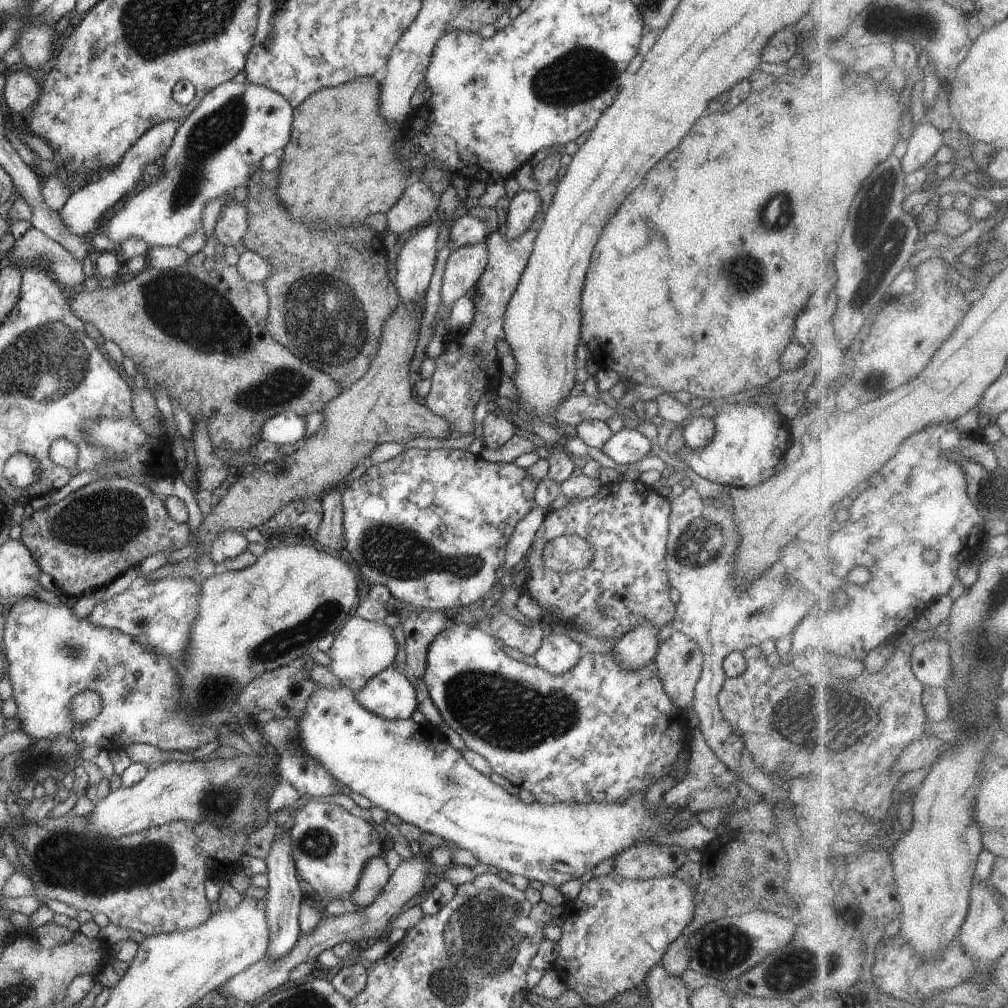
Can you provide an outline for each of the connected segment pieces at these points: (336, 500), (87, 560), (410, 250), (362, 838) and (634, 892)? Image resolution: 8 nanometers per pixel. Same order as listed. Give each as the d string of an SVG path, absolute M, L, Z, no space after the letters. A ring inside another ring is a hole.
M336 487L320 497L323 517L316 534L312 536L322 548L330 548L332 552L343 553L343 487Z
M124 478L91 482L86 488L79 488L57 503L34 511L30 517L24 517L21 525L21 541L38 563L41 572L52 577L58 592L73 598L87 591L107 587L129 568L138 567L153 554L186 548L192 532L188 524L177 523L171 518L161 496L144 485Z
M439 218L404 243L396 259L397 274L393 281L402 305L414 305L424 298L436 264L436 240L442 226Z
M309 801L292 815L289 835L297 875L314 893L352 893L357 888L366 863L374 857L385 855L380 835L370 820L356 817L334 803Z
M614 871L581 885L577 899L564 902L560 920L562 936L558 941L560 954L553 962L562 975L565 988L575 990L585 1005L598 1007L617 994L638 987L648 971L661 962L668 945L674 942L694 916L696 889L674 875L659 879L623 879Z

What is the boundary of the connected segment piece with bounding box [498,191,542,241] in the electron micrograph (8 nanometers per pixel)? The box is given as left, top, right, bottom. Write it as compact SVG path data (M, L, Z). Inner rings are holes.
M521 191L511 199L506 220L498 232L506 240L518 238L531 224L535 214L541 209L542 201L536 191Z

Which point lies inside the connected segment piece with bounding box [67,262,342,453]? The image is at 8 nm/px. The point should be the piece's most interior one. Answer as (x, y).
(201, 335)

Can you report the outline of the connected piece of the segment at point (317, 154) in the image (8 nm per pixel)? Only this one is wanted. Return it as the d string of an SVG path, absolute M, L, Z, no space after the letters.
M358 77L350 82L341 84L337 87L323 88L312 93L300 106L293 109L293 123L292 132L289 143L280 151L279 157L281 159L277 169L278 184L277 184L277 197L281 205L291 214L295 221L308 224L318 224L320 230L330 231L332 225L345 228L350 231L352 227L359 227L365 224L368 216L376 213L387 213L396 201L402 196L404 189L410 184L412 172L409 170L407 163L397 156L397 151L393 148L397 142L401 142L400 125L397 122L388 122L379 113L379 96L380 85L374 77Z

